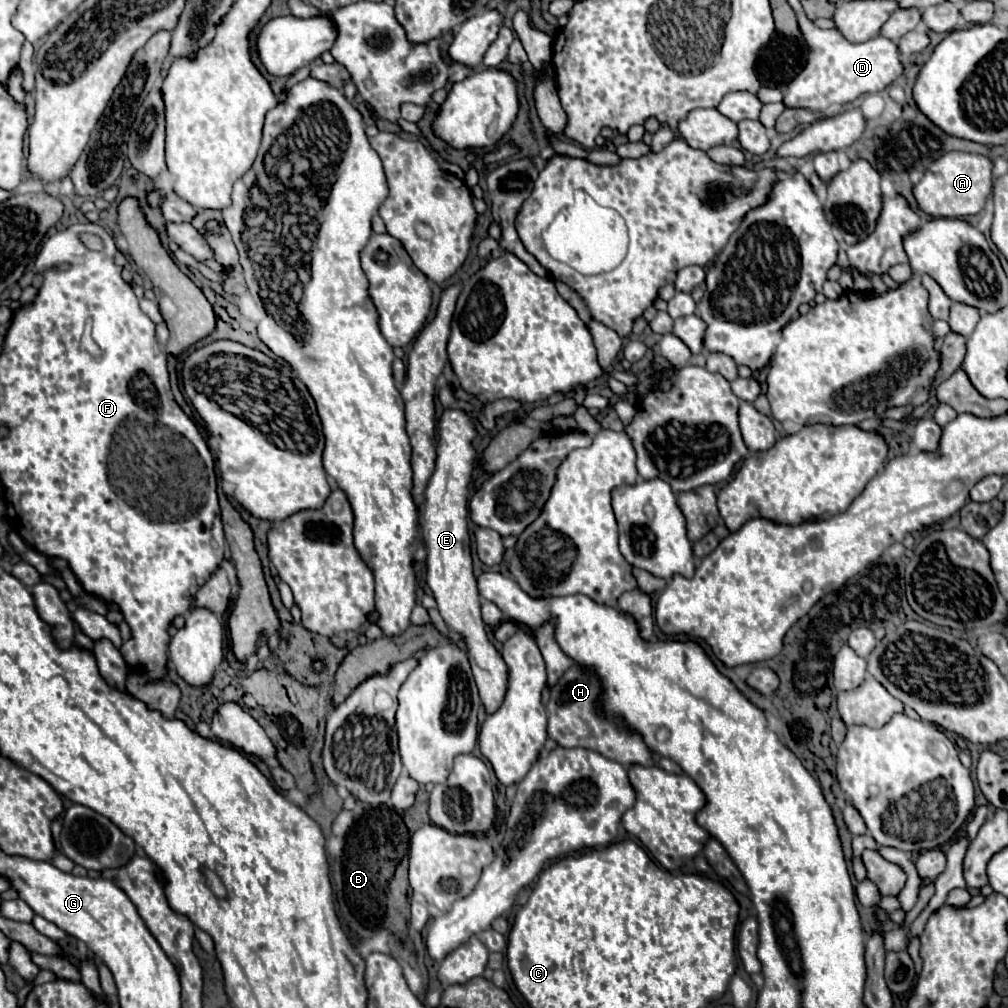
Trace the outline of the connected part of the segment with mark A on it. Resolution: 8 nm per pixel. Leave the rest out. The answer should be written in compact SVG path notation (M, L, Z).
M947 152L937 158L923 174L923 178L913 186L913 196L917 206L933 218L959 218L967 214L981 212L985 198L991 194L993 162L981 154L969 152Z

